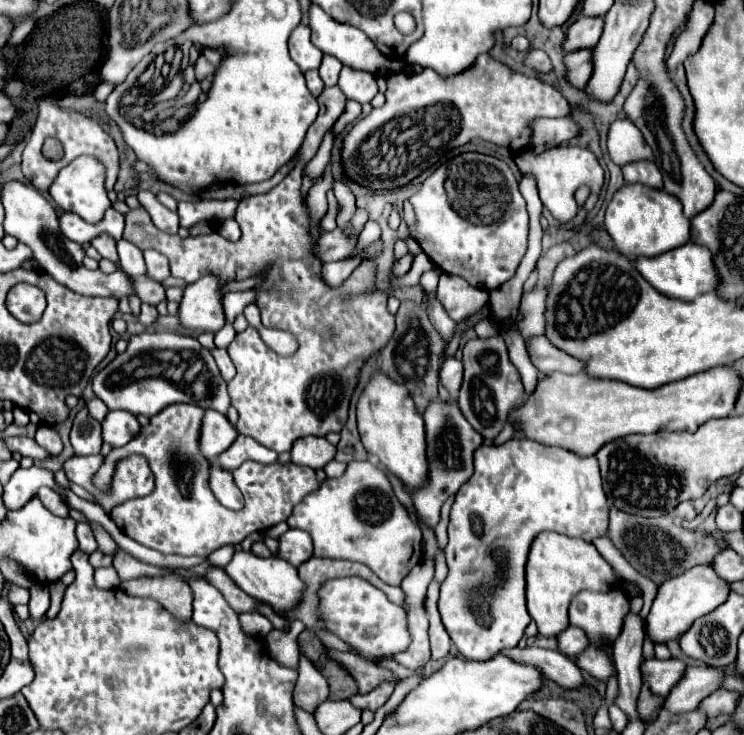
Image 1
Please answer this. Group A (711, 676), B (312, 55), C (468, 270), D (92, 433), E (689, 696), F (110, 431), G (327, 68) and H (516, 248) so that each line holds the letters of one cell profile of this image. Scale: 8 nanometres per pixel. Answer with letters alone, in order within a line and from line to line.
A E
B
C H
D
F
G

